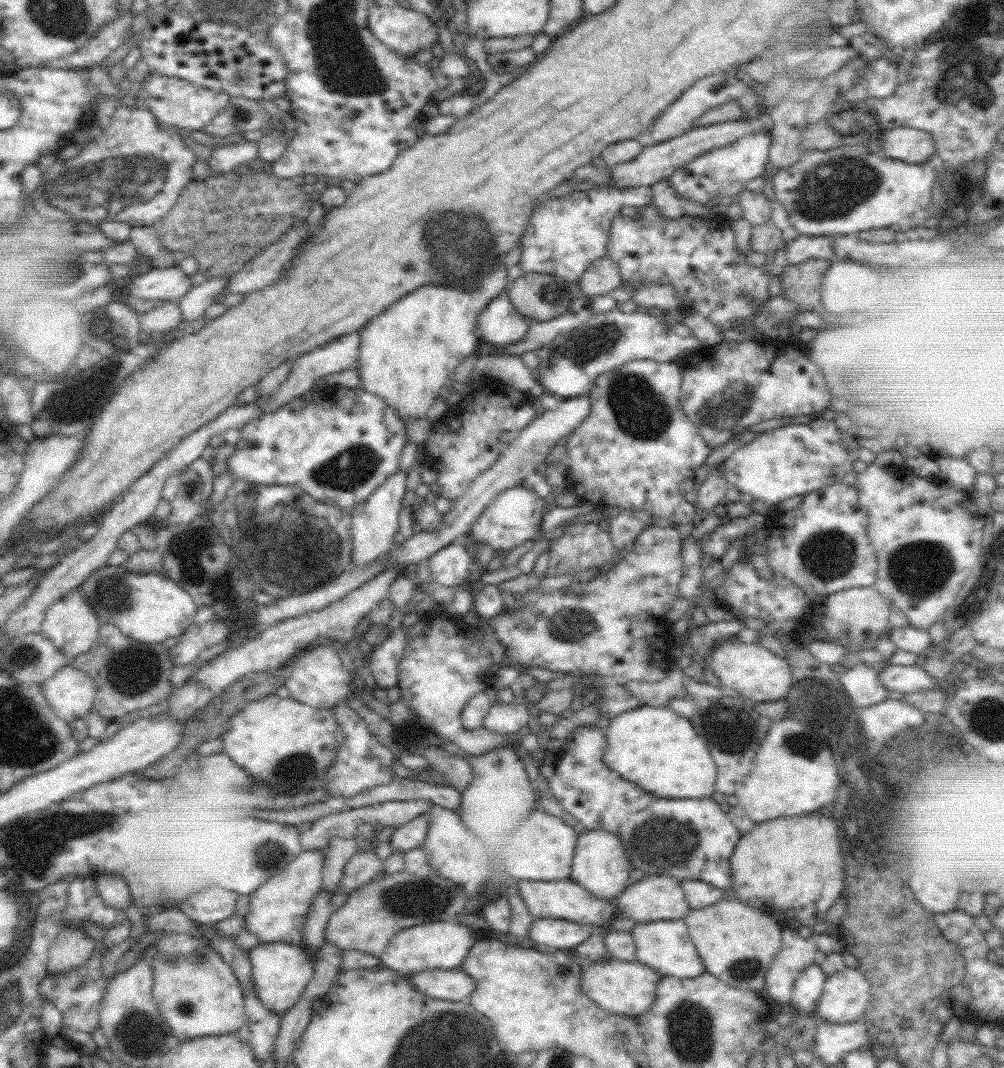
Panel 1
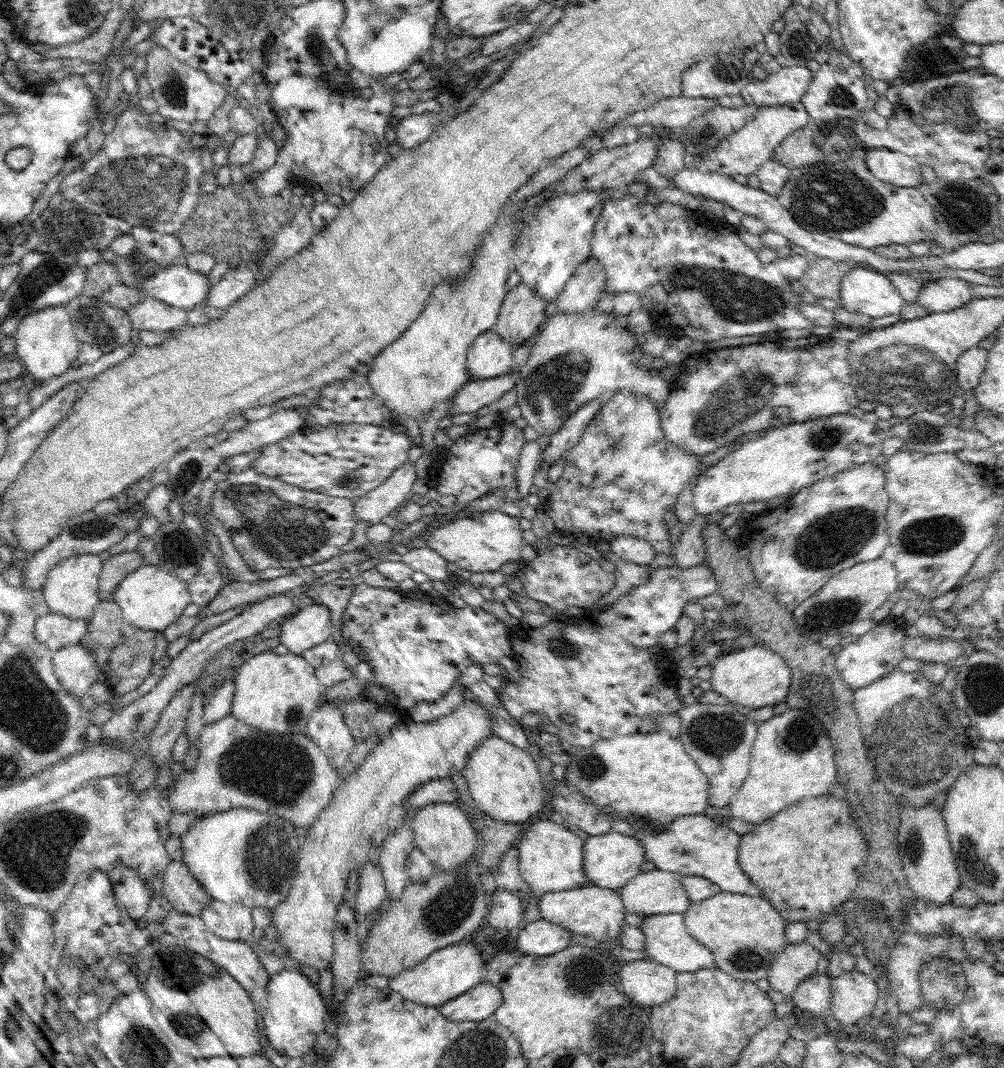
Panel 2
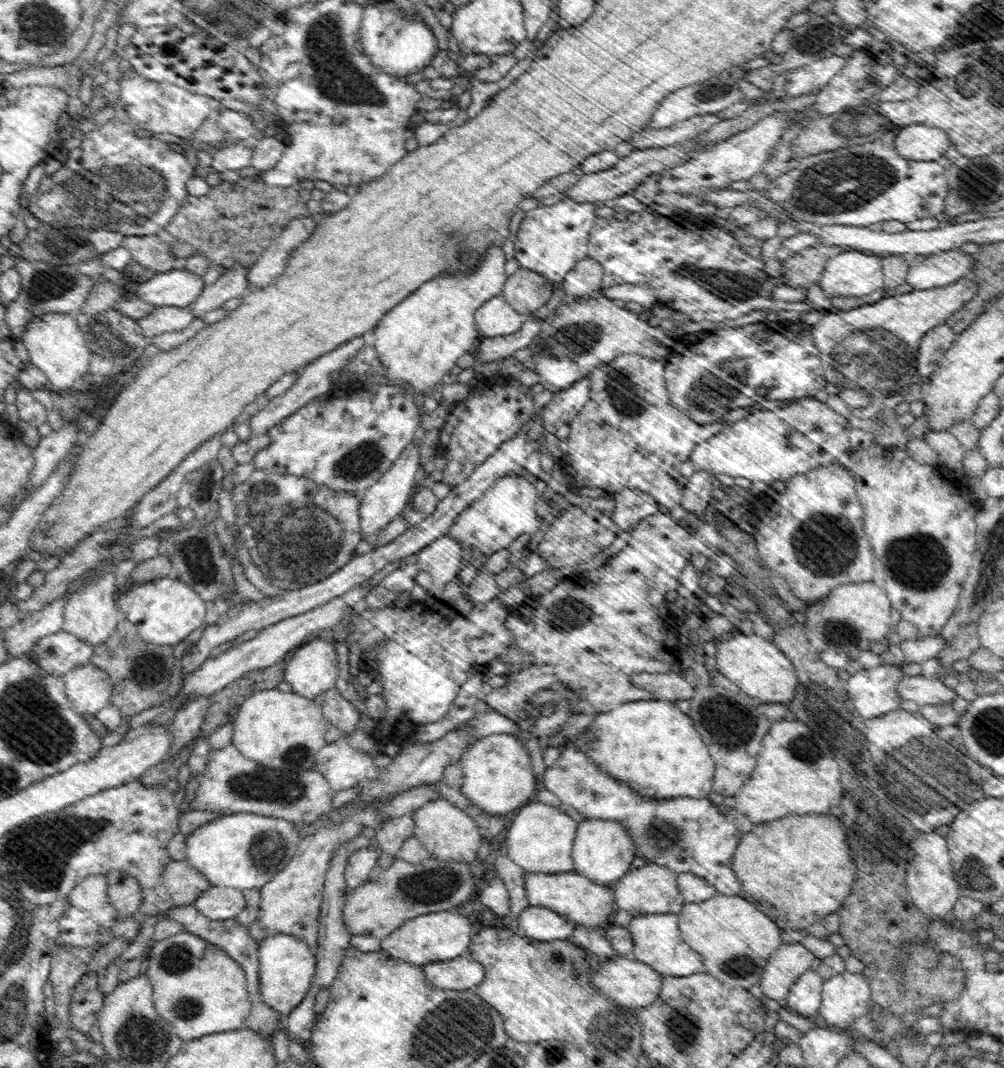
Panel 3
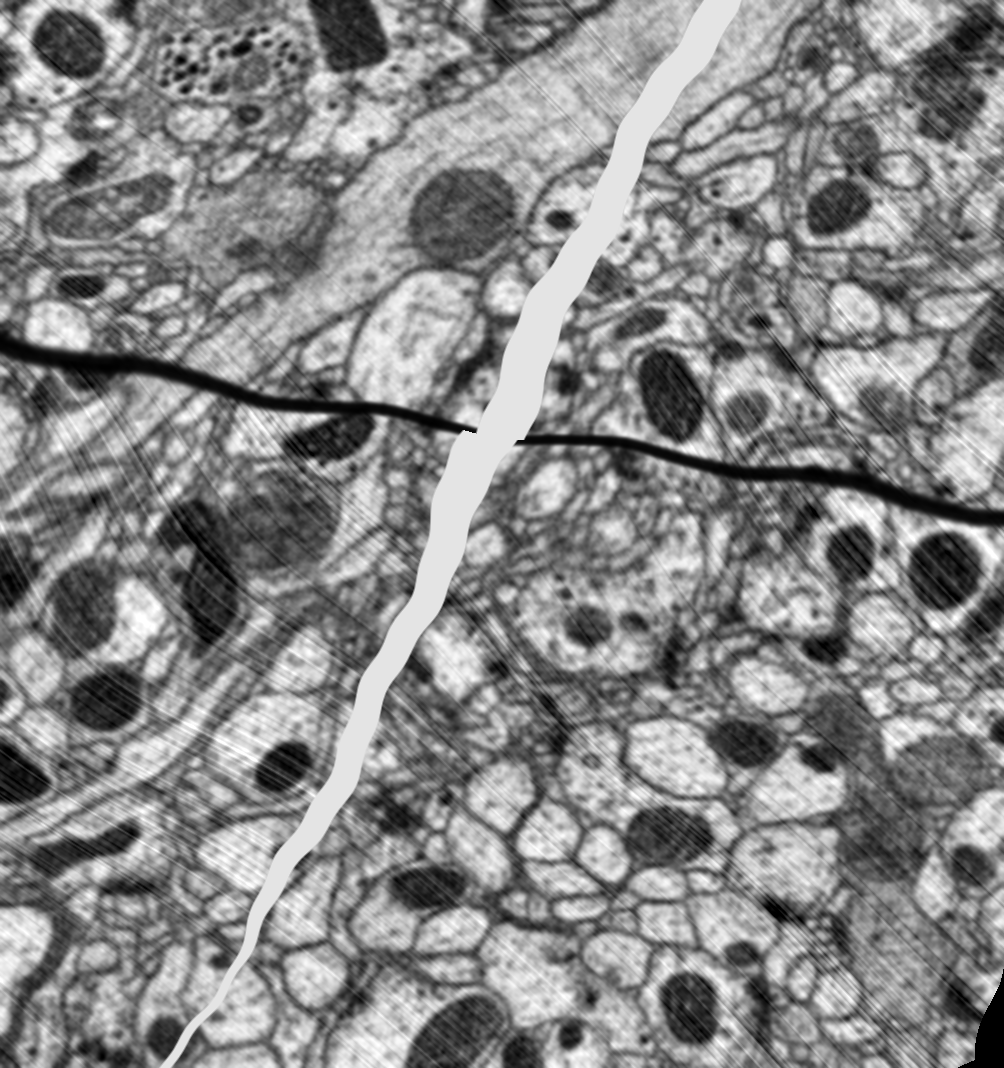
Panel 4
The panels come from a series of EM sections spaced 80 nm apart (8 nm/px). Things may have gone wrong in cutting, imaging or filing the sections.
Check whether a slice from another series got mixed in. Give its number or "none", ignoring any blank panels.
none

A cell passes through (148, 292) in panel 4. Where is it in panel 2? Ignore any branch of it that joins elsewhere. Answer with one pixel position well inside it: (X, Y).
(178, 286)

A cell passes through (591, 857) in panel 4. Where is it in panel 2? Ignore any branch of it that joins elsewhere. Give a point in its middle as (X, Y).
(612, 860)

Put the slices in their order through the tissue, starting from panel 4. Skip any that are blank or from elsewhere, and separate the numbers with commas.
4, 1, 3, 2

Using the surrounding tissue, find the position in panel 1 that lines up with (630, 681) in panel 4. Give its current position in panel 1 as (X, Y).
(617, 667)

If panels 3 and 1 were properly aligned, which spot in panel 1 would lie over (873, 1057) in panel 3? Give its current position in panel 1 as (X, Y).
(877, 1050)

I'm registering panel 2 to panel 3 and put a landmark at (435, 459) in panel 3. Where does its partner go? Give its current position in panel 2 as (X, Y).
(424, 488)

